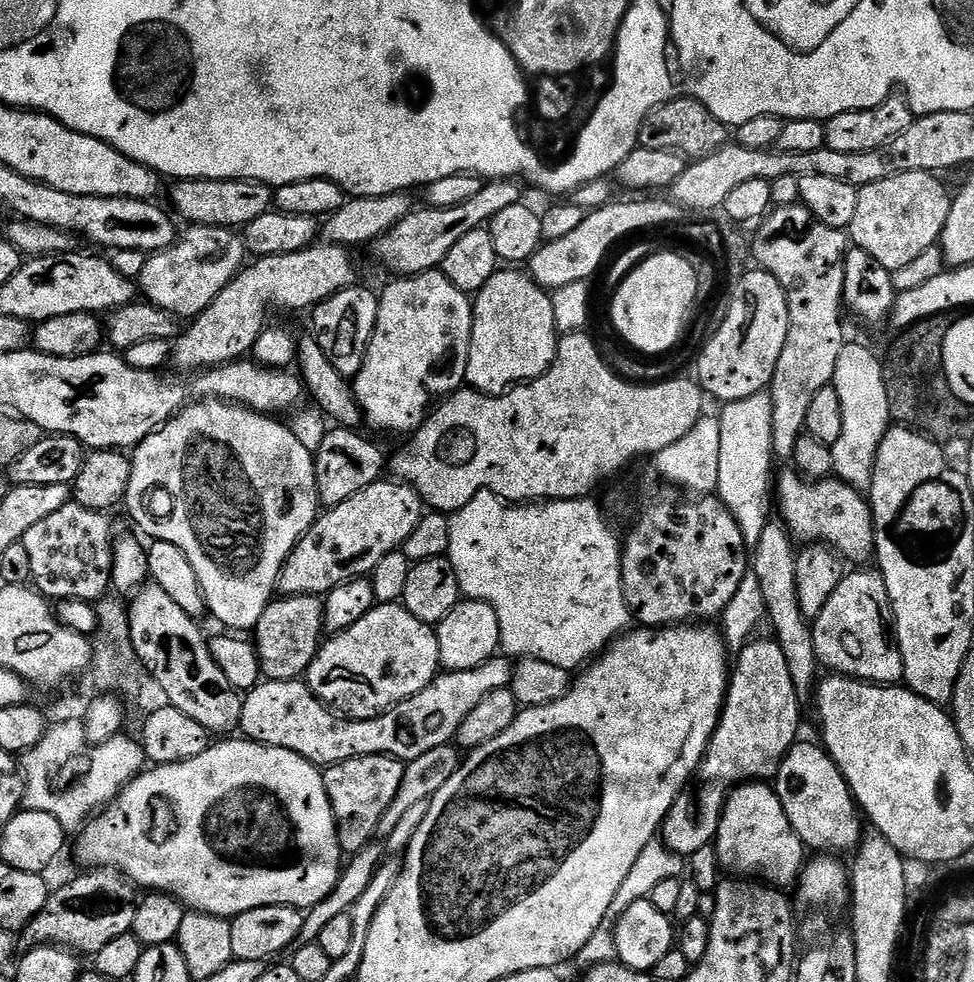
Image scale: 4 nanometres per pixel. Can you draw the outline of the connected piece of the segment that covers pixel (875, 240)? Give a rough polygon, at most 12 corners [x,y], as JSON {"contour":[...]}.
{"contour":[[933,173],[859,189],[851,243],[888,272],[937,247],[952,196]]}

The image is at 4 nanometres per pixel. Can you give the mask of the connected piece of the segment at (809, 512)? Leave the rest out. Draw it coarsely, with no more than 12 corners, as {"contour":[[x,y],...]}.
{"contour":[[779,473],[774,504],[800,542],[860,566],[876,550],[872,506],[841,480]]}

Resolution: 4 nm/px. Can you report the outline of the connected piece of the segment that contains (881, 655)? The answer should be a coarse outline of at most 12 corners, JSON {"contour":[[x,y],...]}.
{"contour":[[876,570],[852,571],[811,621],[829,673],[904,679],[892,603]]}

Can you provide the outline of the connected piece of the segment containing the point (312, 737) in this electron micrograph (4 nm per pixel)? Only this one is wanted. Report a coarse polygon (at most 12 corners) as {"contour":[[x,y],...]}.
{"contour":[[509,657],[444,672],[369,720],[333,712],[303,679],[265,679],[239,731],[317,766],[407,762],[453,743]]}

